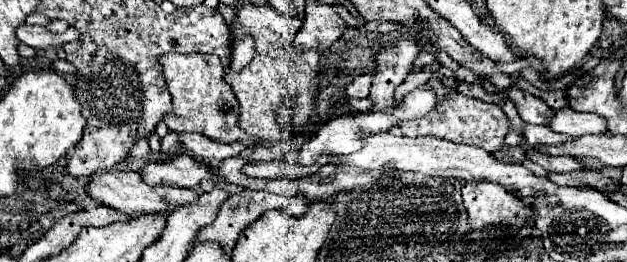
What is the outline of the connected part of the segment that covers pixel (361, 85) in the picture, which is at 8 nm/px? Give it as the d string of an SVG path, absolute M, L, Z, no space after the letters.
M365 73L361 77L357 77L353 83L347 85L347 95L349 97L367 97L369 95L369 89L371 89L371 83L373 83L373 73Z

